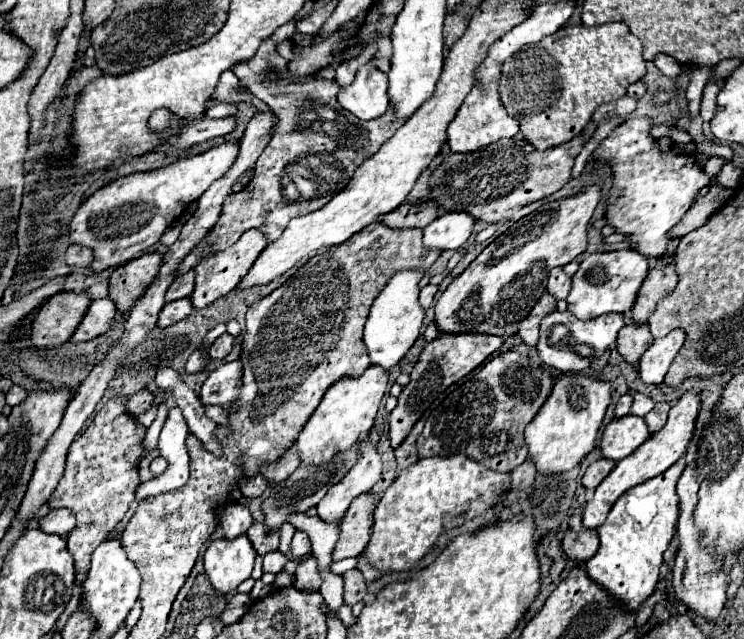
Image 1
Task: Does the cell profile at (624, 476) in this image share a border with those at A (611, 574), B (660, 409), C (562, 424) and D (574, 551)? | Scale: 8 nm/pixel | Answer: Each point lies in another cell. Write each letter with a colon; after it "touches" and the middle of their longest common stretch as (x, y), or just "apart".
A: touches (637, 485)
B: touches (665, 422)
C: apart
D: touches (589, 528)

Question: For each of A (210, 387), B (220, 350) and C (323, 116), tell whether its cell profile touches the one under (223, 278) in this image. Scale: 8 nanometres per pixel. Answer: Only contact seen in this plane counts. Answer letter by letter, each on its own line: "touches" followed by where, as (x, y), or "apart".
A: apart
B: apart
C: touches (239, 238)

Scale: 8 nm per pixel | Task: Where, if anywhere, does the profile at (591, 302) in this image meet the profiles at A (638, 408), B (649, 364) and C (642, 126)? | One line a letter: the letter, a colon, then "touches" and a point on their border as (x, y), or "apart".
A: apart
B: apart
C: touches (640, 253)

